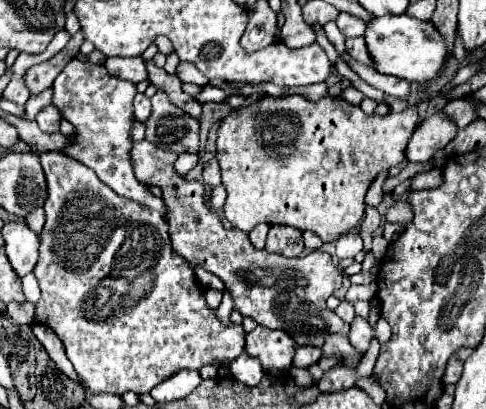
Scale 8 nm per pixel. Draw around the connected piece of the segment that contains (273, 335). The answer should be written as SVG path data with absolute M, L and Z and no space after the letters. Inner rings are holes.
M257 325L251 333L247 333L245 351L247 355L261 361L265 373L277 375L277 371L291 369L295 341L285 331L267 329L263 325Z

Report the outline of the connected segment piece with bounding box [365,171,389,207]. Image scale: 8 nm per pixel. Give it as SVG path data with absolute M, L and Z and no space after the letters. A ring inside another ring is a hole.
M383 171L383 173L379 173L379 175L375 177L375 181L371 183L371 187L369 187L367 195L365 195L365 203L367 203L367 205L373 205L373 207L377 207L377 205L383 201L383 197L385 197L383 185L385 185L387 177L389 177L389 171Z

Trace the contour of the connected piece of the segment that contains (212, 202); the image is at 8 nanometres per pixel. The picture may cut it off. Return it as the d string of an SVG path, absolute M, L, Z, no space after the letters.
M221 184L212 190L211 195L206 197L206 201L211 208L220 209L223 207L226 197L227 193L225 191L225 188Z

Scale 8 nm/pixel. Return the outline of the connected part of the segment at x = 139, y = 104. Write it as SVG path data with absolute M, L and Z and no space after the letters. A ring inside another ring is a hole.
M137 93L137 95L135 95L133 109L135 109L135 119L141 121L141 123L147 121L147 117L151 115L151 103L149 103L149 99L147 99L143 93Z

